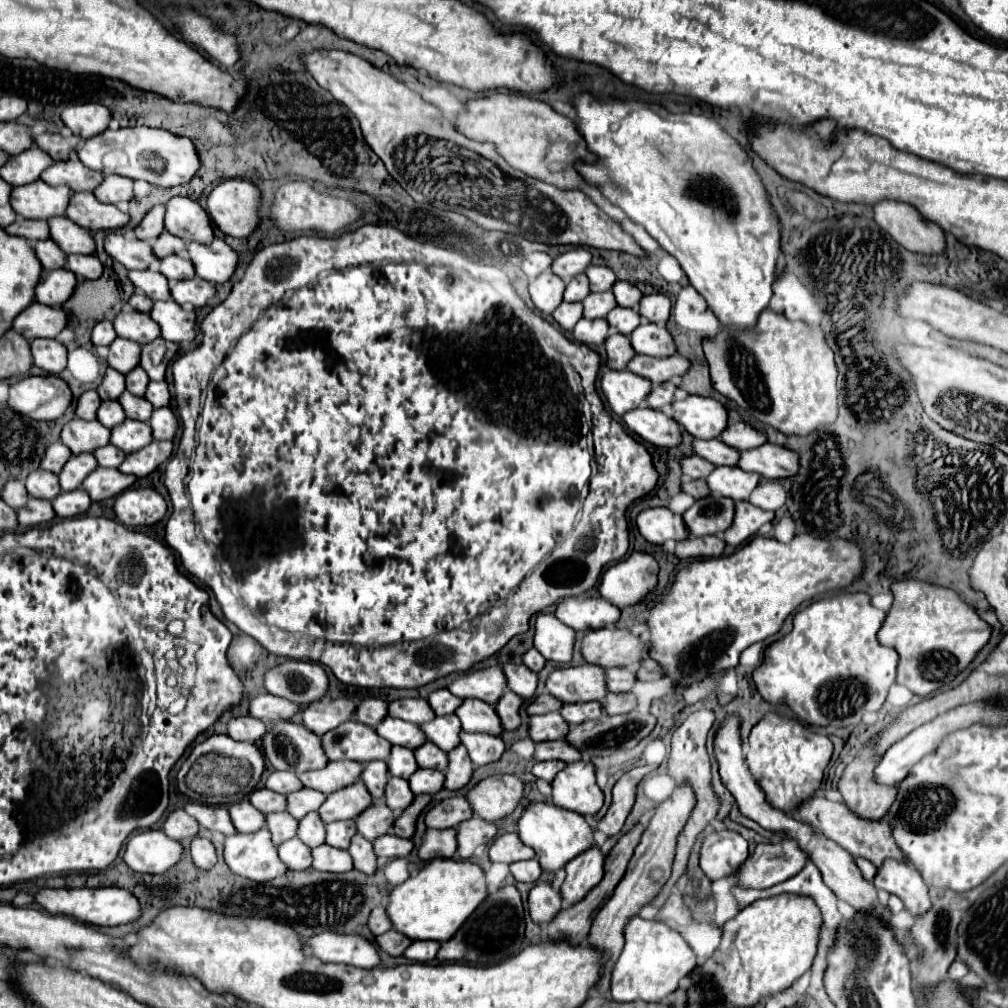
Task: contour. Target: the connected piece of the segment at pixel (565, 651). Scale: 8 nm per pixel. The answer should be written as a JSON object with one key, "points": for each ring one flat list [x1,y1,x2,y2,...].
{"points":[[538,614,534,648,546,660,570,664,574,654,574,640,576,632,570,626,560,624,560,620,554,614]]}

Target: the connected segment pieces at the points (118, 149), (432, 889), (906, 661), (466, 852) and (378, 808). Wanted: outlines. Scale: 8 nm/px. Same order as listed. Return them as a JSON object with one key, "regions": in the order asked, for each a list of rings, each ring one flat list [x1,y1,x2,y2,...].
{"regions":[[[146,126,106,130,104,134,86,140,82,150,78,150,78,158,90,170,98,170,102,174,118,174,130,180,146,180,162,188,184,186,200,170,200,158,190,138]],[[432,860,416,876,390,892,386,912,394,928,412,940,446,942,488,896,484,870,470,860]],[[900,580,900,582,892,584,890,590,894,594,894,602,878,632,878,642,884,646,896,648,896,652,900,654,896,682,906,686,908,690,912,690,916,696,924,698,924,696,936,692,938,688,942,688,946,682,952,682,954,676,958,676,974,660,978,650,990,640,992,628,988,626,988,622,984,622,978,616,978,612,970,604,966,604,950,588,936,586,936,584,922,582,922,580]],[[480,816,458,824,458,856,470,858,478,846,490,844,494,836,496,826,492,822,484,822]],[[378,802,378,804,372,804,356,818,356,828,366,840,374,842,376,838,392,832,394,820,396,820,396,814,386,804]]]}

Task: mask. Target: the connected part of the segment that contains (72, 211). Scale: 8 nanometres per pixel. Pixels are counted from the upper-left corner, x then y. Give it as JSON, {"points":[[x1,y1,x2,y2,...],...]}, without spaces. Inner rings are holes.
{"points":[[74,192,66,216,72,218,78,226,92,232,100,230,120,230,130,222,130,216,114,204,100,202,92,192]]}

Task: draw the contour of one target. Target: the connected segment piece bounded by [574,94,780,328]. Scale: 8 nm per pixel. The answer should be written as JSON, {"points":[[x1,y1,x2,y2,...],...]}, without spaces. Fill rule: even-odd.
{"points":[[580,94,574,98,574,106,578,112,578,130,584,136,588,150,594,152,598,158,596,164,576,164,576,170,592,184,596,184,602,194,616,206,620,206,634,222,642,224,646,228,646,232,668,252,672,254,678,264,682,266,682,270,686,272,690,284,704,296,704,300,708,302,708,306,712,308,712,312,716,314,716,318,724,324,724,326,738,326,738,328,752,328,756,324,756,318,760,316,760,312,768,306,770,298,772,298,772,282,774,282,774,268,778,262,778,248,780,248,780,226,774,218,774,210,766,198,766,190,762,186,760,176,754,172,750,158,746,156,746,152,738,146,738,142,734,138,730,138,714,120,706,118,706,116,696,116,696,114,670,114,660,106,652,106,652,104,644,104,644,102,634,102,634,100,602,100,598,102,594,96,590,94]]}

